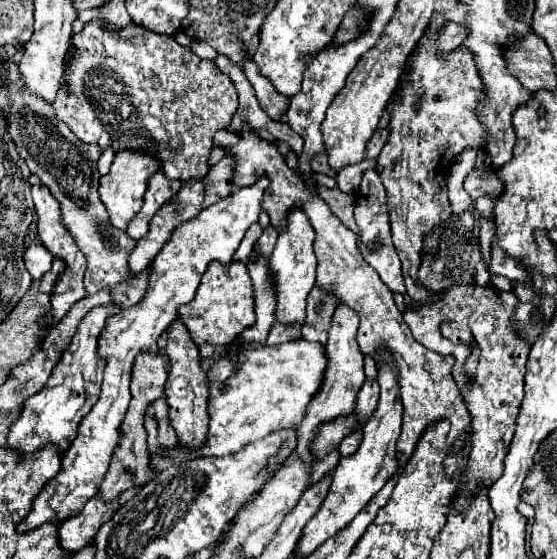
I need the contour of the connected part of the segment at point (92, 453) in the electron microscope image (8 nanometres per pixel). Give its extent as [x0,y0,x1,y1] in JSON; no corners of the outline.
[19,177,269,531]

